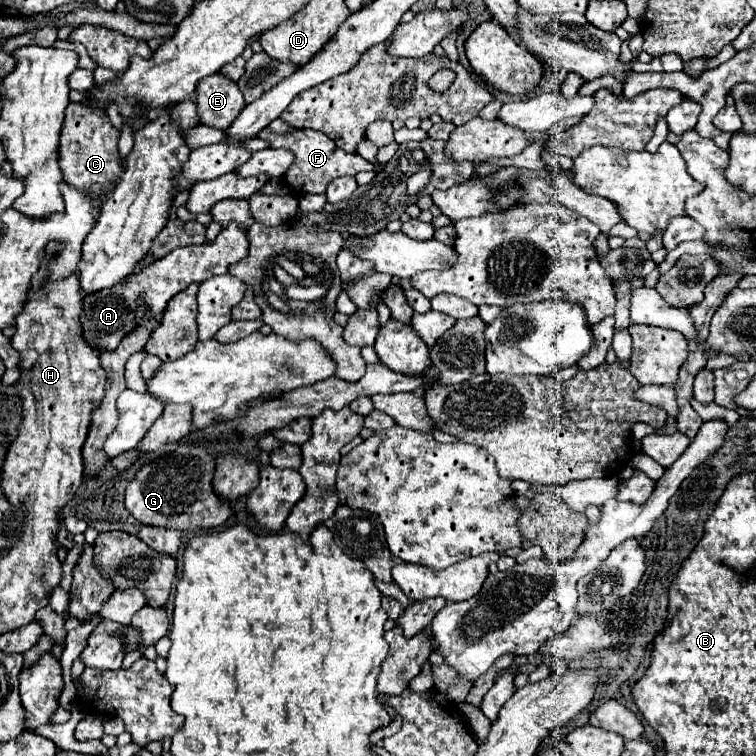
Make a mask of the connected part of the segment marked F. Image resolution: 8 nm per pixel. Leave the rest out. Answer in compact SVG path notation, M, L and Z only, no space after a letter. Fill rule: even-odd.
M295 130L291 134L275 134L273 132L273 134L265 136L265 140L269 140L273 148L281 146L281 148L287 148L287 150L291 150L295 154L293 168L283 176L283 180L291 188L293 196L325 194L325 188L327 188L327 184L333 178L339 178L339 176L355 176L361 170L373 170L375 168L363 156L359 156L355 152L349 154L349 152L341 150L339 146L335 146L335 142L331 138L325 138L325 134L315 132L315 130Z

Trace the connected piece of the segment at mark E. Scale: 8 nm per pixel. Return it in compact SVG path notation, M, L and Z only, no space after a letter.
M211 74L197 84L197 114L203 126L227 130L237 114L243 110L245 100L235 82L223 74Z

